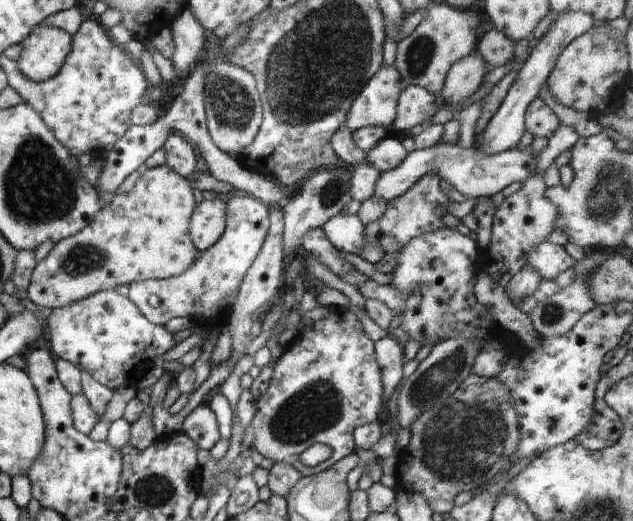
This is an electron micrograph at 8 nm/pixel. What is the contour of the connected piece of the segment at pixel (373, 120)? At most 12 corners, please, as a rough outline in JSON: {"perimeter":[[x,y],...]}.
{"perimeter":[[384,65],[354,100],[345,125],[390,131],[405,88]]}

